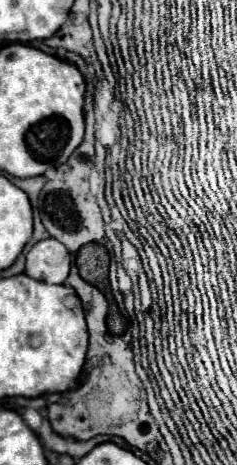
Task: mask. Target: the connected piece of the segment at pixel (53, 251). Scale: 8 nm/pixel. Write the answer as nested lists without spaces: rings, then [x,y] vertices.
[[[49,237],[31,247],[31,251],[27,253],[25,273],[45,283],[65,283],[69,267],[71,267],[69,251],[65,259],[65,245]]]

